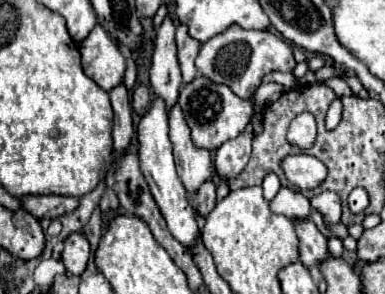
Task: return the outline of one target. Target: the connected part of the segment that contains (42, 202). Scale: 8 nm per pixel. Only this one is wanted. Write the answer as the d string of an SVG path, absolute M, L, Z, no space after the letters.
M43 195L43 197L21 197L21 205L37 219L55 219L65 213L71 213L77 207L77 197L59 197L59 195Z

